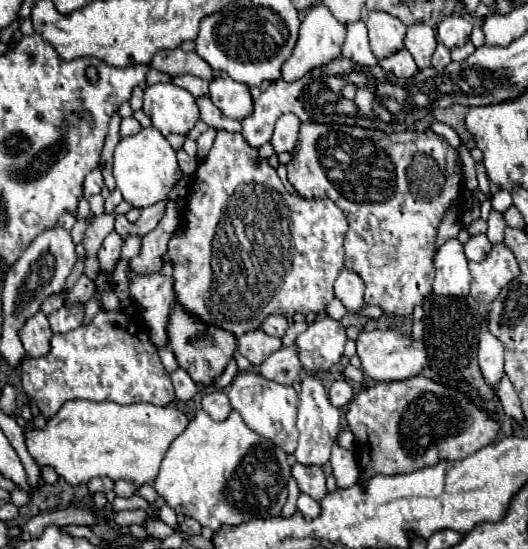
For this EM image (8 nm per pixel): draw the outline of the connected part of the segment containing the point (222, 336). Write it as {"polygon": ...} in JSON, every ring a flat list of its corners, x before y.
{"polygon":[[177,299,173,301,171,313,167,317,167,339,177,357,179,367,185,369,195,383,203,385,211,385,213,379,223,373,225,365,229,363,237,349,237,339,231,331,201,321,197,315,189,313]]}

